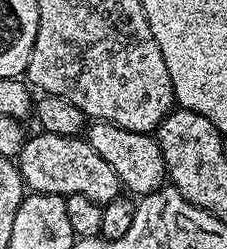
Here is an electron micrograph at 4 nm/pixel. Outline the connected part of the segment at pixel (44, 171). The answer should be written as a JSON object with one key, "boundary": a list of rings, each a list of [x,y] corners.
{"boundary":[[[43,130],[37,134],[27,138],[16,156],[18,171],[31,192],[63,197],[83,195],[88,197],[88,201],[100,204],[111,202],[120,195],[120,184],[116,173],[112,173],[112,165],[108,165],[108,161],[104,161],[104,157],[100,157],[85,138],[56,136]]]}

